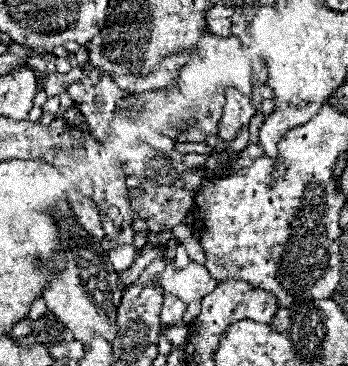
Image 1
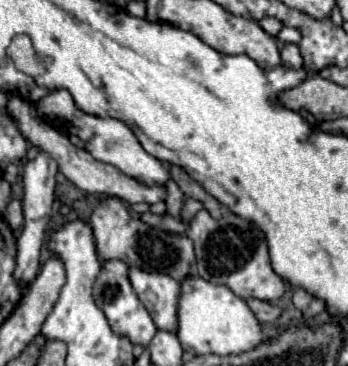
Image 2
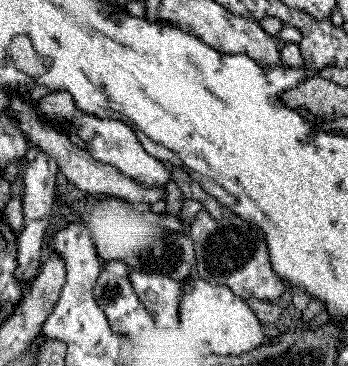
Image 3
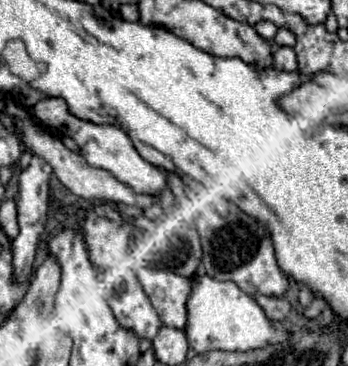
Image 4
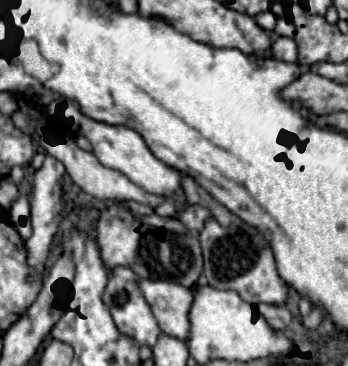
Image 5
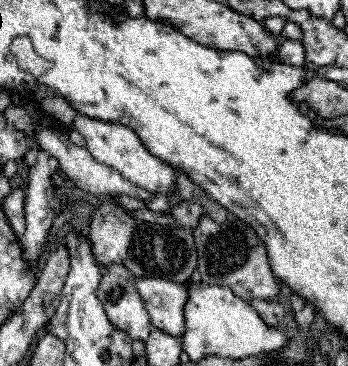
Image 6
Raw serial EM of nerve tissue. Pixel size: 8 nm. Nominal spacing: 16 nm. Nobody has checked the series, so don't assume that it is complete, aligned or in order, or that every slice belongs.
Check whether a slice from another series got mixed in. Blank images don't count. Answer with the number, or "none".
1

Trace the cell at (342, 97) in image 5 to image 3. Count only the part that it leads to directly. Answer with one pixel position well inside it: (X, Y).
(327, 101)

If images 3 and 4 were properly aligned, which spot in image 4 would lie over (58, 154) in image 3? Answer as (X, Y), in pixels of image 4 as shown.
(52, 158)

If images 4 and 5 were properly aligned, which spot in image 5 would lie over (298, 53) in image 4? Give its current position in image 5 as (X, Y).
(297, 45)

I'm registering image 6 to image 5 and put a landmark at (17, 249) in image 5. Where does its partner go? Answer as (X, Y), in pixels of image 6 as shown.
(10, 245)

